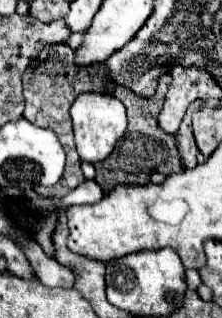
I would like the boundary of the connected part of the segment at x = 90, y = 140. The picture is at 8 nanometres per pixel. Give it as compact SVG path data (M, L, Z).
M82 93L76 97L72 109L70 109L72 121L74 121L74 139L76 139L76 151L82 161L86 163L100 163L106 159L116 141L124 135L126 131L126 109L122 101L118 101L112 95L102 95L102 93Z

